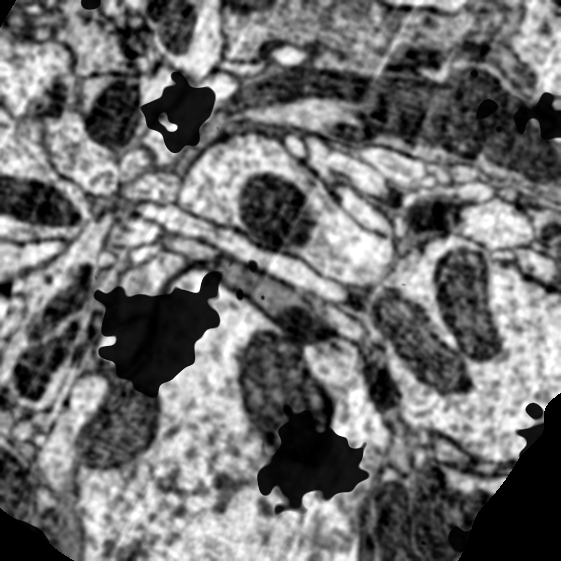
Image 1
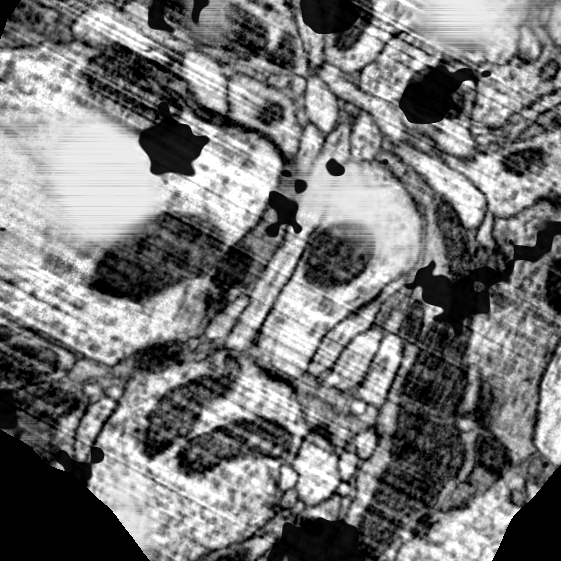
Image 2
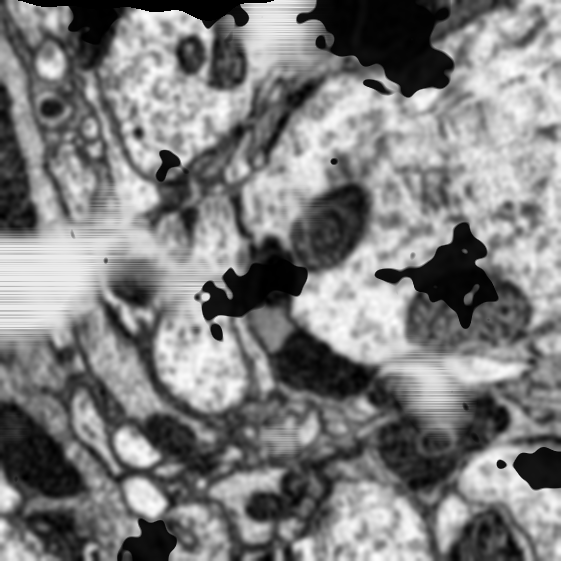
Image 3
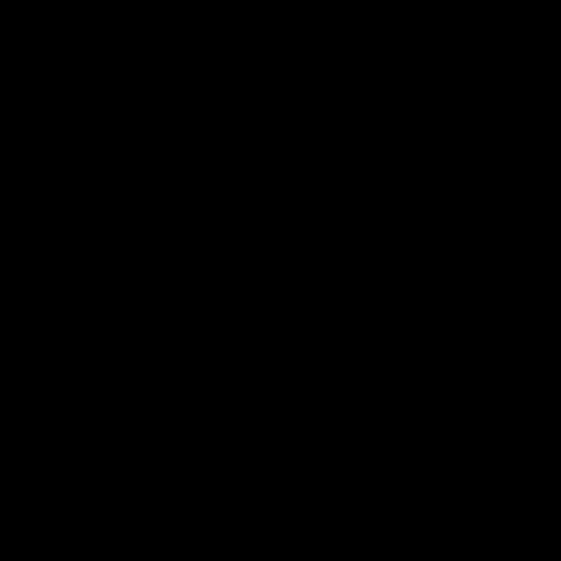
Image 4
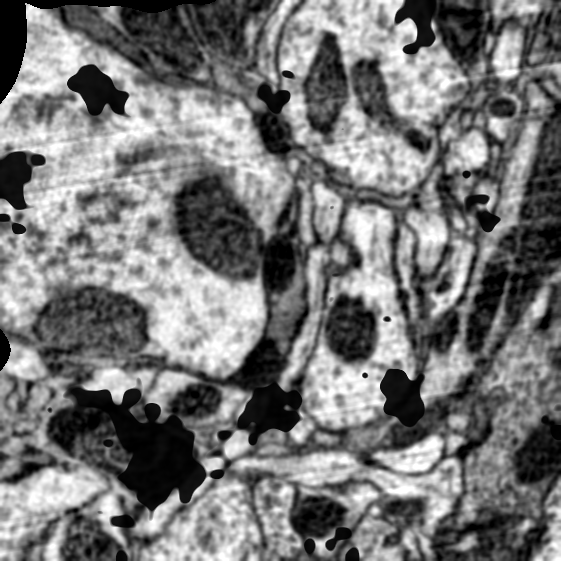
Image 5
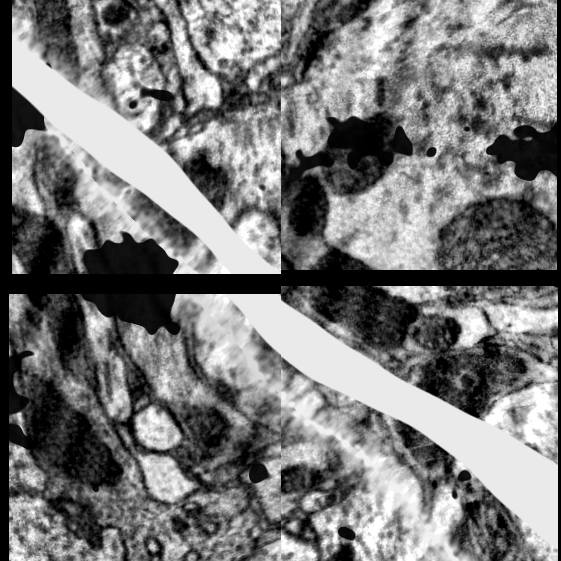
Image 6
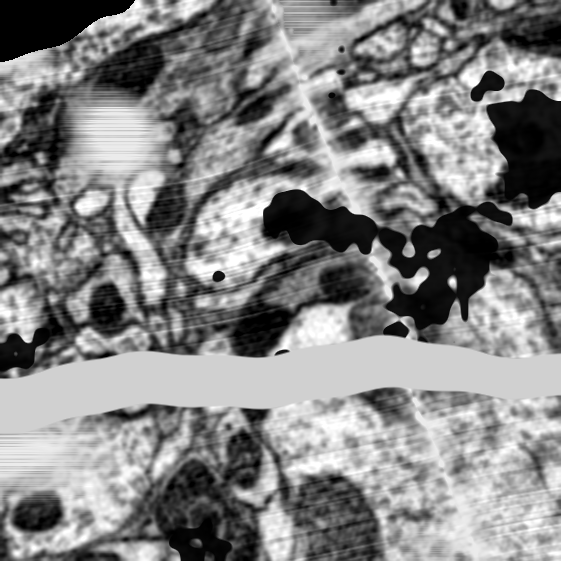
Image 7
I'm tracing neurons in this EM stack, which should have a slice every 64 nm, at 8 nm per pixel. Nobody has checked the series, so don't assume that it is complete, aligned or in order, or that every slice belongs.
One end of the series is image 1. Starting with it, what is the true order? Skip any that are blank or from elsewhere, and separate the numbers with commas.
1, 2, 5, 7, 3, 6

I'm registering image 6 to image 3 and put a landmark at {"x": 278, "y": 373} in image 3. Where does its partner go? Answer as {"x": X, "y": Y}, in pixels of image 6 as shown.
{"x": 314, "y": 303}

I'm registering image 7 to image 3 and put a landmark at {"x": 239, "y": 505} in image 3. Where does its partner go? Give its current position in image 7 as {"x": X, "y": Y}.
{"x": 104, "y": 290}

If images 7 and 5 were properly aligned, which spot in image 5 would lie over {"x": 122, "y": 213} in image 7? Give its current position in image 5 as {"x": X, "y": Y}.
{"x": 406, "y": 482}

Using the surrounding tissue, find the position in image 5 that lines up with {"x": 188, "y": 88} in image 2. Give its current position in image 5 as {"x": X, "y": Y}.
{"x": 126, "y": 365}

